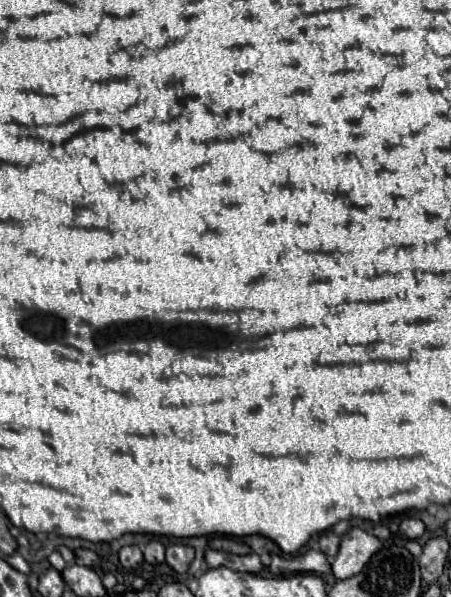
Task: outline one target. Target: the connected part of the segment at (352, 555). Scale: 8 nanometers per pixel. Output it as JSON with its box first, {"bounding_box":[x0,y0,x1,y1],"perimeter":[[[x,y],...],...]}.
{"bounding_box":[332,527,382,579],"perimeter":[[[352,527],[340,541],[338,555],[332,563],[332,573],[336,579],[348,579],[362,571],[362,567],[370,561],[370,557],[382,547],[380,539],[362,531],[360,527]]]}

